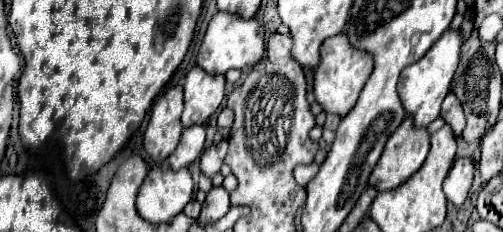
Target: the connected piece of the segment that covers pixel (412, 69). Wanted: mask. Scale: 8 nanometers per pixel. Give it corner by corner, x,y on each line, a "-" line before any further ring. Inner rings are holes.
446,31
442,37
432,45
432,49
414,65
408,65
398,81
398,93
404,103
404,109
408,115
414,117
416,125
428,125
432,123
438,113
444,97
450,93
452,77
456,73
456,65
460,63
460,49
464,45
464,39
460,31

